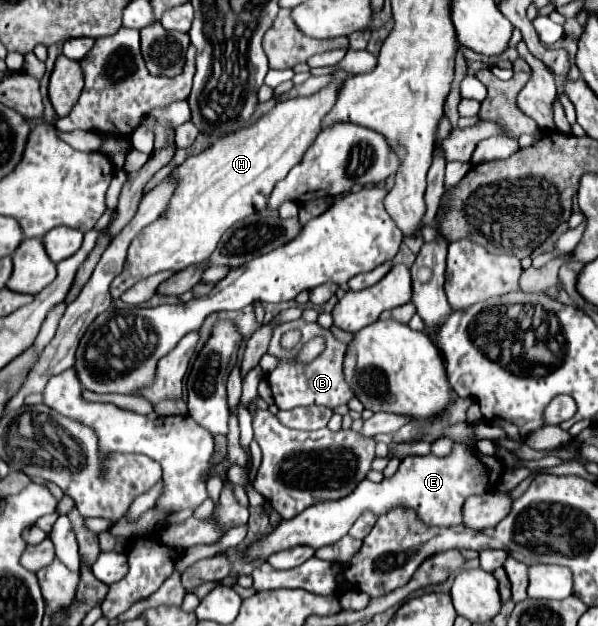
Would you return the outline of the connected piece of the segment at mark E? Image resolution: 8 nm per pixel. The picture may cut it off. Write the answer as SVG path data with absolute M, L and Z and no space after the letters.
M455 446L455 452L447 458L437 458L433 454L427 456L407 456L401 460L399 470L383 478L383 482L373 484L371 480L361 480L357 488L339 500L331 502L319 502L315 506L309 506L301 514L297 514L293 520L281 520L279 526L263 536L259 542L255 542L247 550L247 560L257 560L257 558L267 558L273 552L279 552L281 548L291 548L297 544L309 544L313 548L329 546L341 540L353 522L363 514L363 512L373 512L373 514L385 514L393 508L405 508L405 510L415 510L417 518L425 526L459 526L461 524L461 504L473 496L473 494L485 494L489 492L497 480L501 478L501 462L491 456L483 456L483 462L479 458L479 452L475 448L465 448L465 446Z

